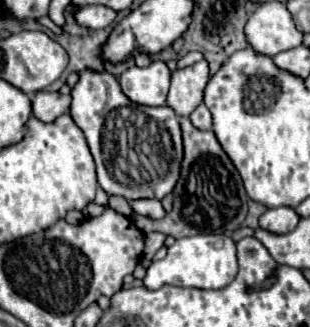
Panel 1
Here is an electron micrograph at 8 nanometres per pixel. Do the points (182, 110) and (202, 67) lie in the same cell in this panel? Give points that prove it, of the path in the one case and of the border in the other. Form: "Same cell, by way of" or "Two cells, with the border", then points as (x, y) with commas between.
Same cell, by way of (188, 104)

